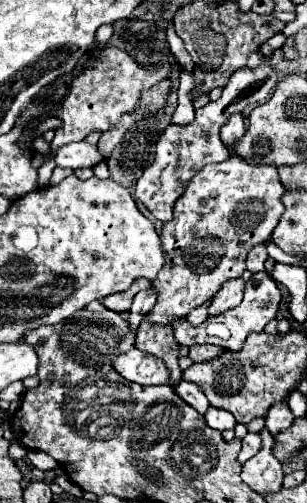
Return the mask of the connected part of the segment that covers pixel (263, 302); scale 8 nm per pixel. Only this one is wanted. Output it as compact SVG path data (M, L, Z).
M260 272L260 274L252 274L252 278L248 280L248 288L244 292L244 300L218 316L208 316L200 326L192 326L186 318L176 318L176 322L172 322L172 330L174 330L174 338L178 344L182 346L194 346L194 344L216 344L224 350L240 350L246 336L252 332L262 332L264 326L276 318L278 314L278 306L280 306L280 288L278 284L268 276L268 272Z

